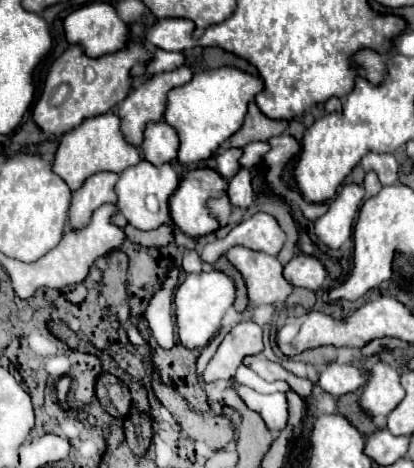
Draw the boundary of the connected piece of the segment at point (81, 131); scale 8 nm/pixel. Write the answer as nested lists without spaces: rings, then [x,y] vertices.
[[[105,112],[93,118],[87,118],[81,126],[67,132],[59,144],[59,150],[55,154],[53,172],[61,176],[71,190],[79,188],[87,176],[93,176],[95,172],[107,170],[107,172],[123,172],[129,166],[135,166],[141,162],[139,148],[129,144],[121,132],[119,116],[113,112]]]

